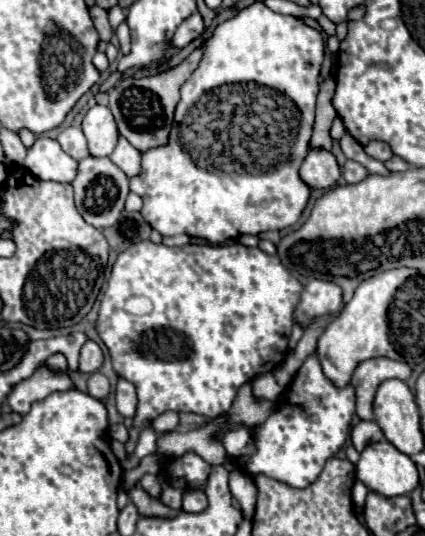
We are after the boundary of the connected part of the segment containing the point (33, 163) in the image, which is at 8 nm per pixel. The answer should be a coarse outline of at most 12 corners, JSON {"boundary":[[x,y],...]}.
{"boundary":[[38,137],[24,167],[38,179],[72,183],[78,163],[58,141]]}

